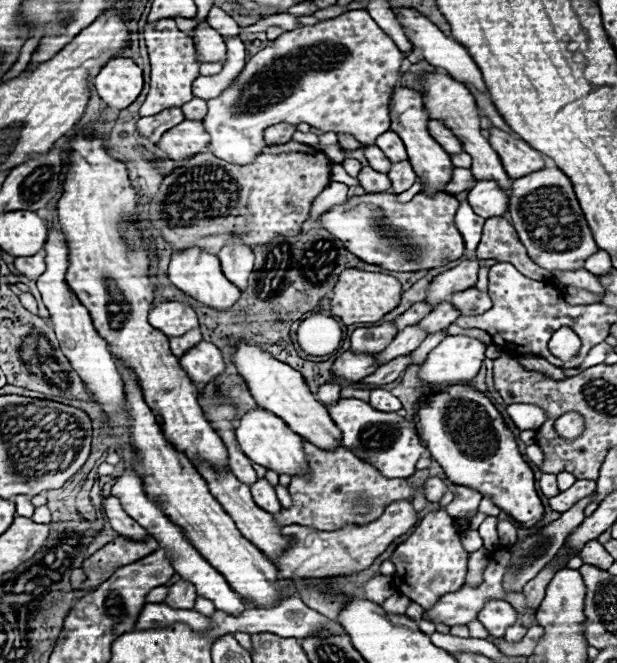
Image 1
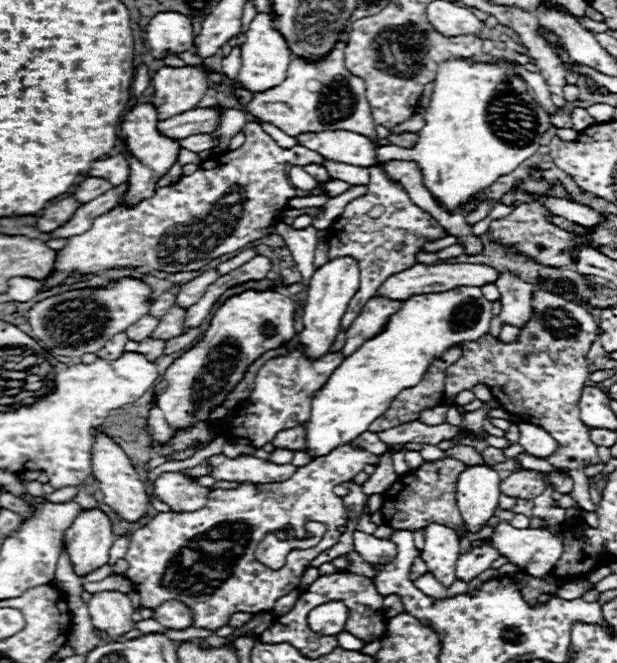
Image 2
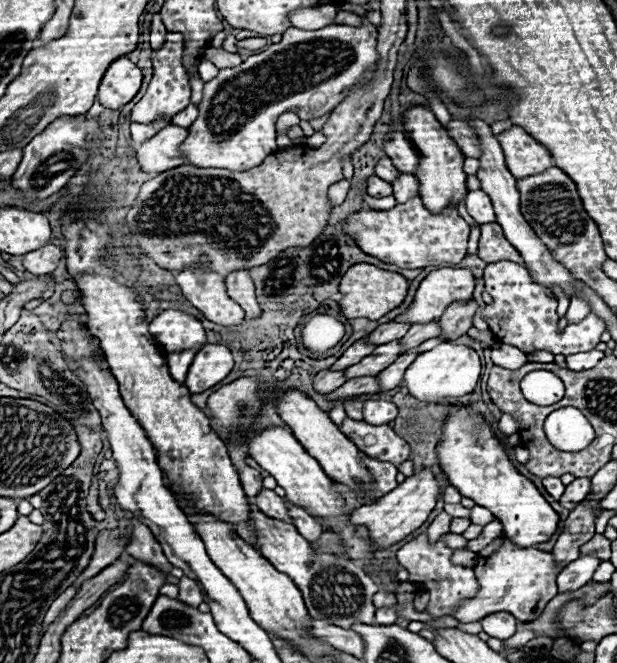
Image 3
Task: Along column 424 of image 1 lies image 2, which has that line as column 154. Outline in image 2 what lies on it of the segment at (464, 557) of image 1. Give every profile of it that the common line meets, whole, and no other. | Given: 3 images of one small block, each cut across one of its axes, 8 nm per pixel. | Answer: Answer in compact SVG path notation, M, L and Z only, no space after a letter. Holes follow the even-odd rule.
M346 444L332 450L326 458L314 458L310 464L298 468L290 480L274 484L244 482L238 488L212 490L206 506L196 512L158 512L146 526L134 532L124 557L129 565L126 578L140 596L140 604L156 608L166 600L180 600L190 608L194 628L206 630L226 626L236 612L258 614L272 610L278 598L300 586L308 562L336 544L336 530L346 526L350 518L342 498L332 490L362 472L366 464L374 464L374 454L352 450ZM310 520L328 526L318 546L290 552L288 564L280 570L270 570L255 559L252 550L266 532L278 532L286 524L300 530Z

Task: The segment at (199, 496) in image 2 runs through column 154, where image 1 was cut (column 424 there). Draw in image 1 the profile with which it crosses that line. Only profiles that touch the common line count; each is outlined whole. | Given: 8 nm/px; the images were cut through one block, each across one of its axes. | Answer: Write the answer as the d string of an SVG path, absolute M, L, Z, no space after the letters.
M430 476L430 478L426 478L422 482L422 492L424 492L424 496L426 496L428 502L440 502L442 494L446 492L446 484L440 478Z

